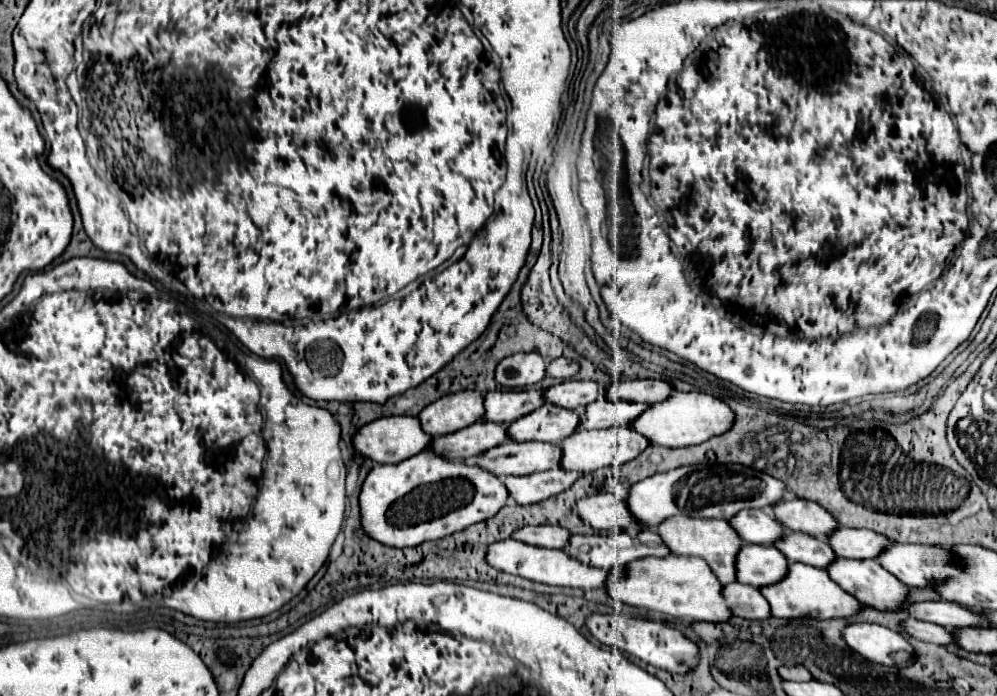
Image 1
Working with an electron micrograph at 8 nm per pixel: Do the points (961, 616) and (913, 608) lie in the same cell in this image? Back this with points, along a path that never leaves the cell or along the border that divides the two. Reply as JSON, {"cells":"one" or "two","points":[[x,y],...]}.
{"cells":"one","points":[[937,609]]}

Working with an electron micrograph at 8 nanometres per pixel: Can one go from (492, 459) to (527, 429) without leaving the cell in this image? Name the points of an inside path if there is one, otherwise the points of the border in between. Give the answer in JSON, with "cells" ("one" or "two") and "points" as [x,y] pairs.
{"cells":"two","points":[[508,440],[515,441],[517,444],[527,444],[531,442],[557,444]]}

